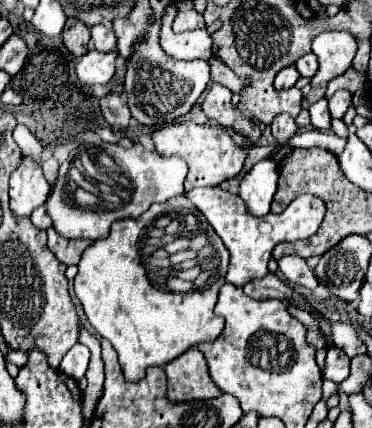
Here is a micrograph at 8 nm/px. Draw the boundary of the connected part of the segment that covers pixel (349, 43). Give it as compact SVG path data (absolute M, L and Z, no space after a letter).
M322 32L312 42L312 52L318 56L320 68L310 82L310 92L304 98L304 104L314 104L322 98L330 78L346 72L356 54L356 40L350 32Z

